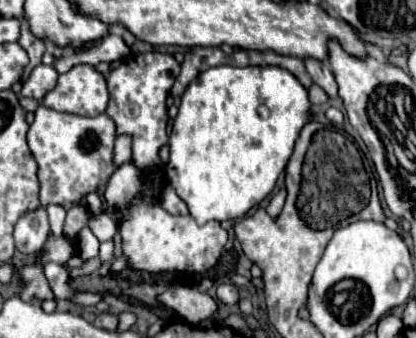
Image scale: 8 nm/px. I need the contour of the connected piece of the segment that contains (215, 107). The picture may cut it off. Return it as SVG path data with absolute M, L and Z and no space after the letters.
M219 65L203 71L181 97L169 137L171 155L163 169L165 181L175 189L179 199L185 201L199 225L243 217L273 191L279 175L287 167L299 131L311 119L309 107L307 89L287 69Z

